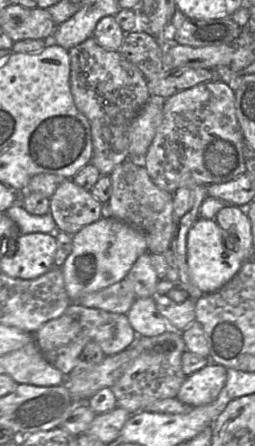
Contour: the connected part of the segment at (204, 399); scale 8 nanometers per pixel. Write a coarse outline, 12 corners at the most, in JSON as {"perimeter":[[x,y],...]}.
{"perimeter":[[211,362],[186,377],[176,399],[191,407],[219,396],[227,369]]}

